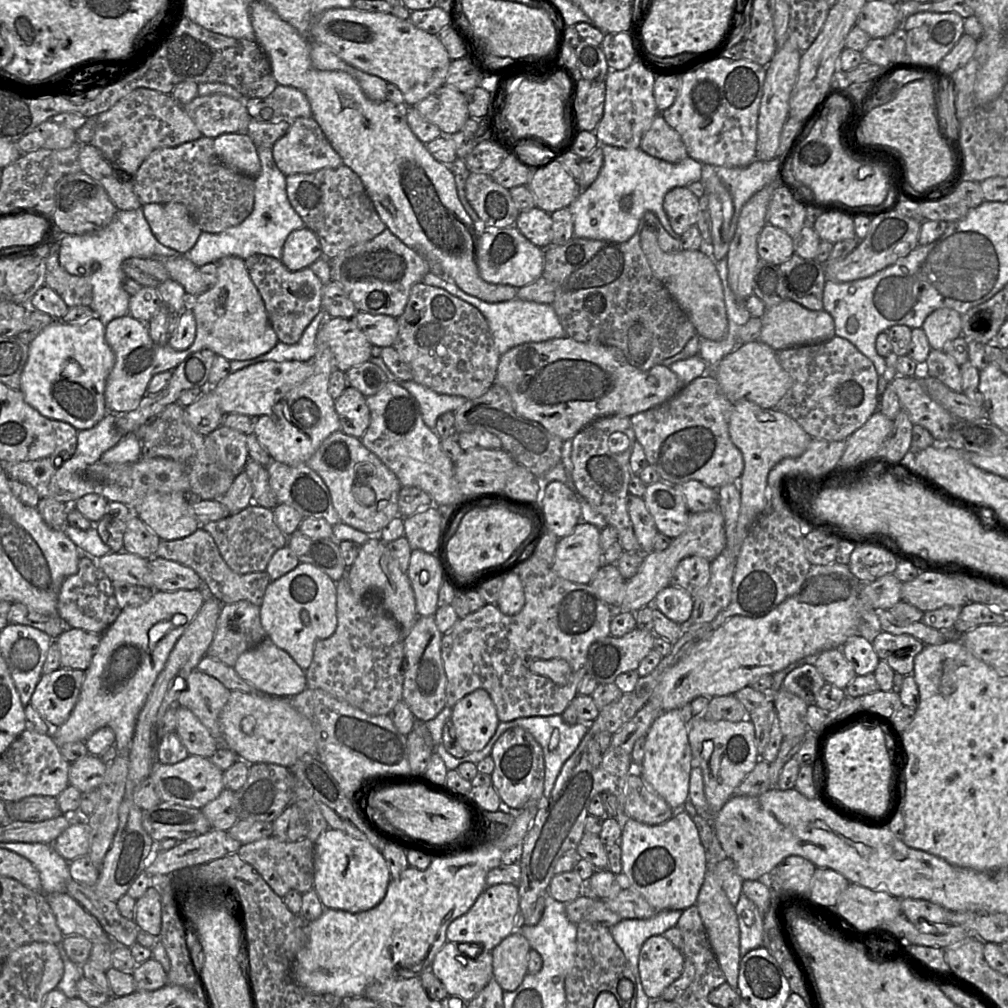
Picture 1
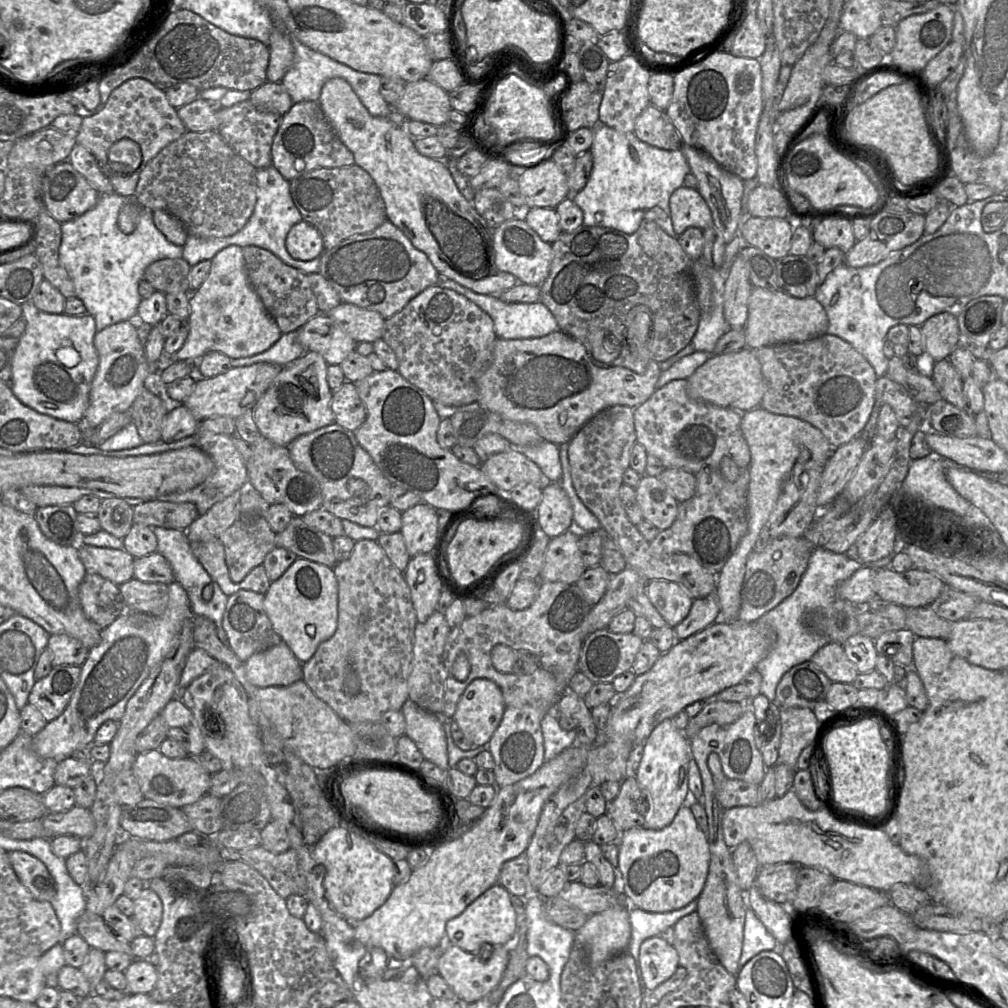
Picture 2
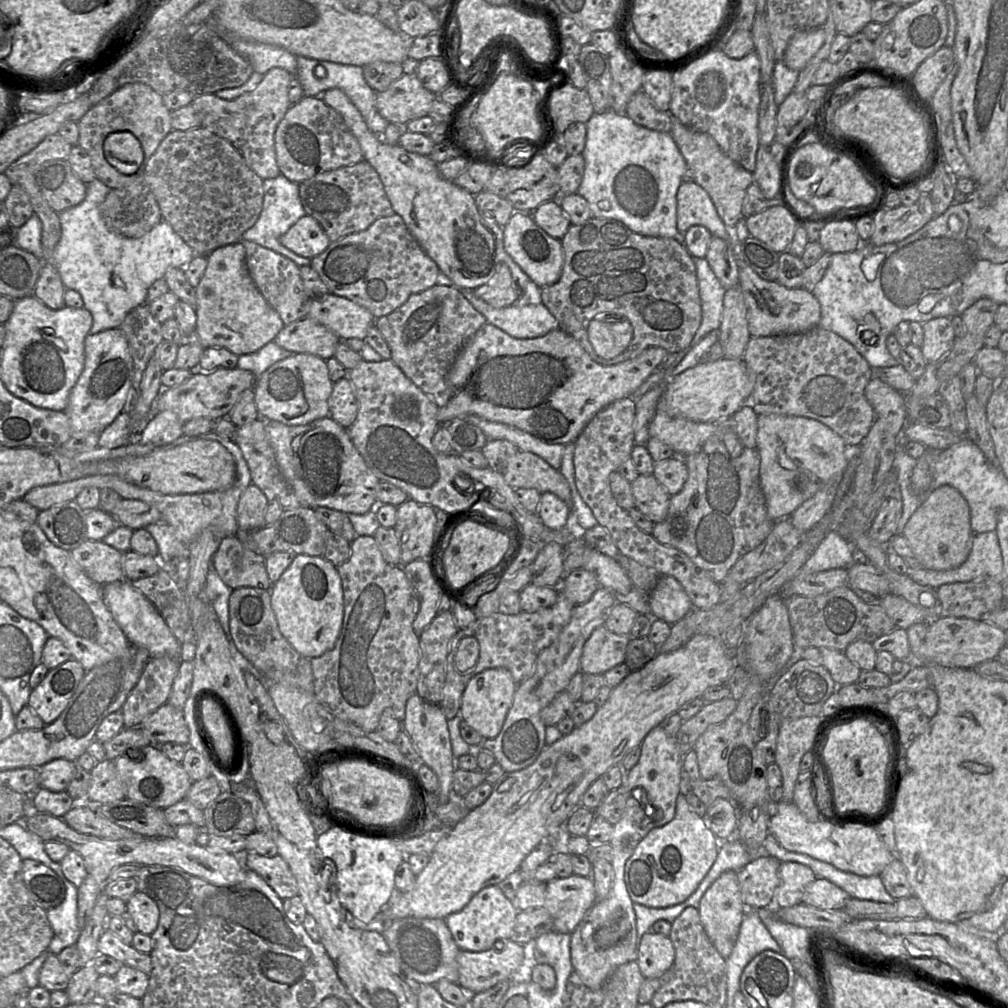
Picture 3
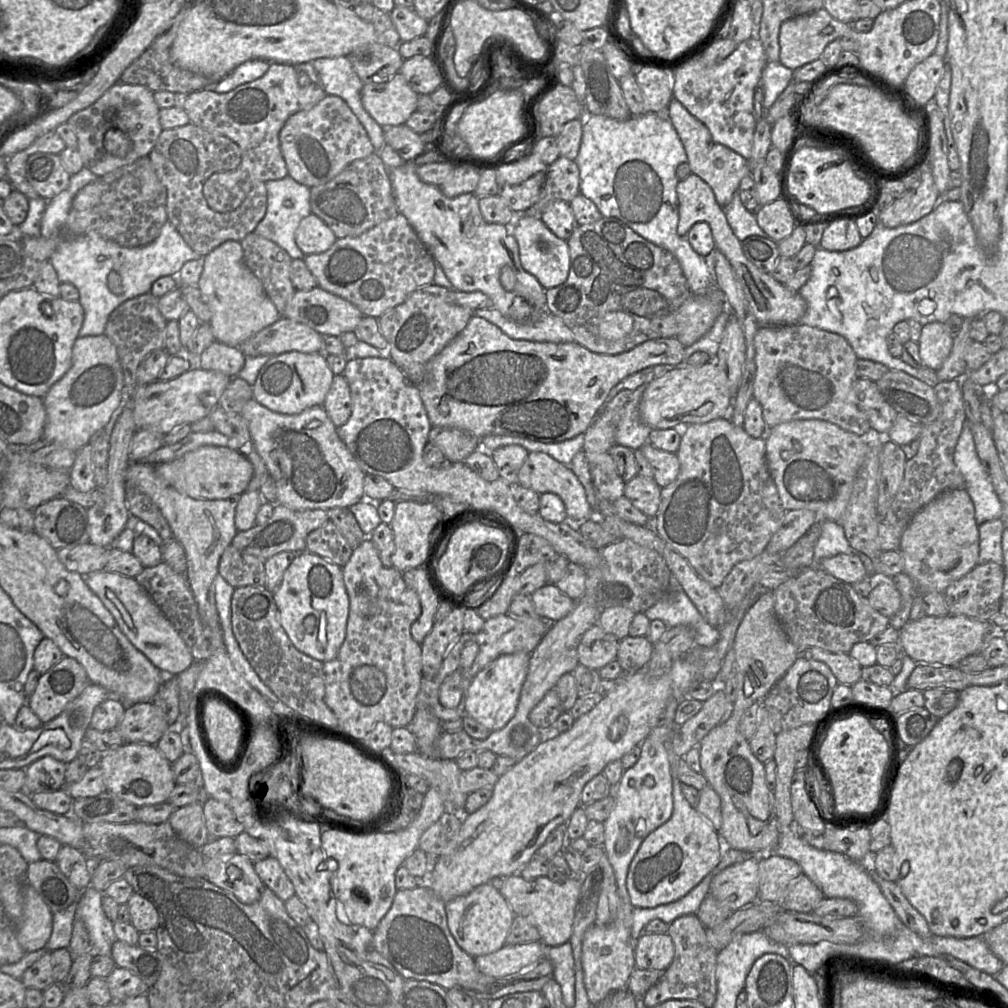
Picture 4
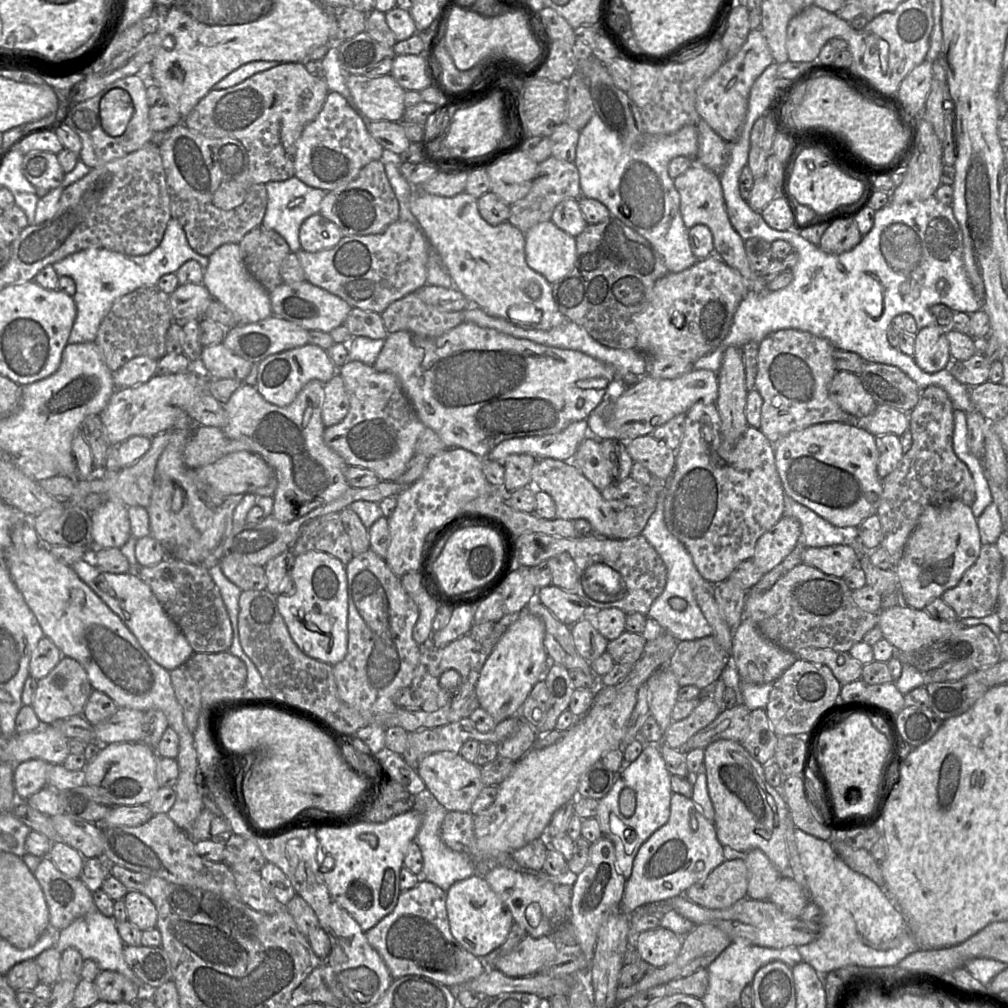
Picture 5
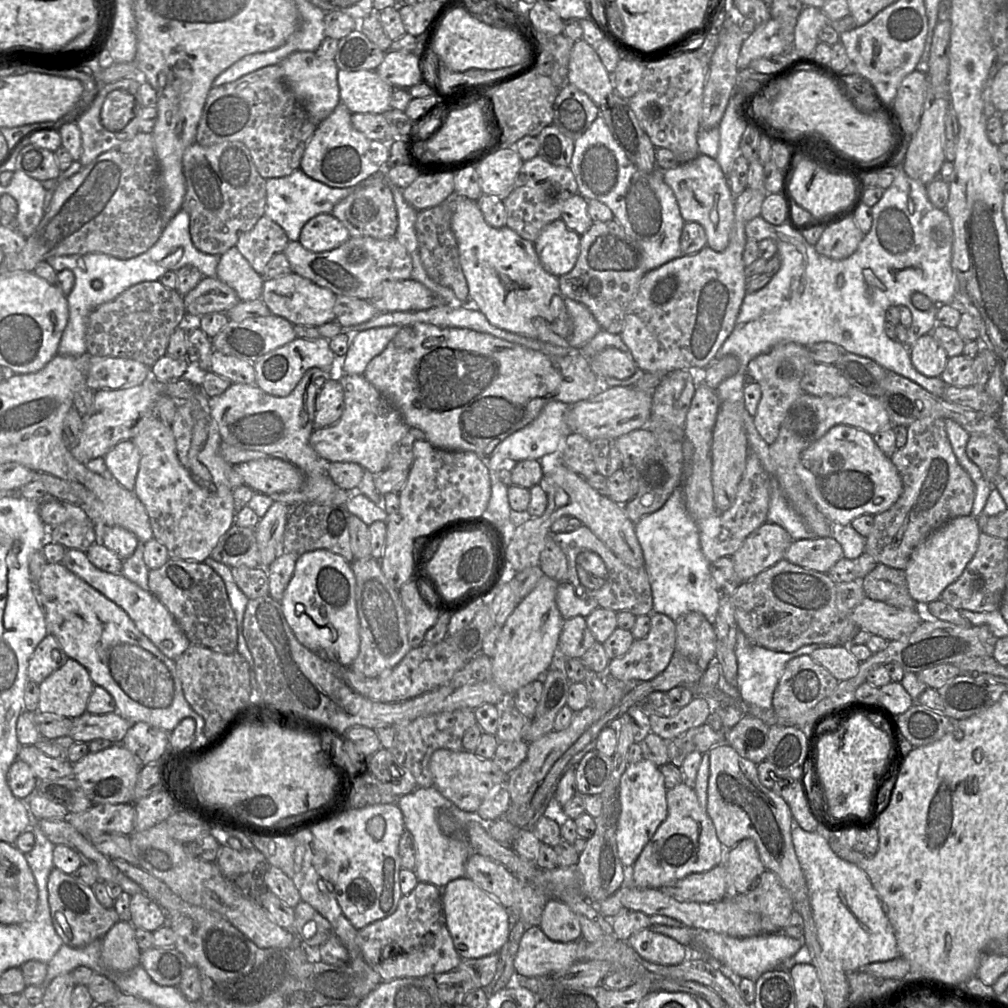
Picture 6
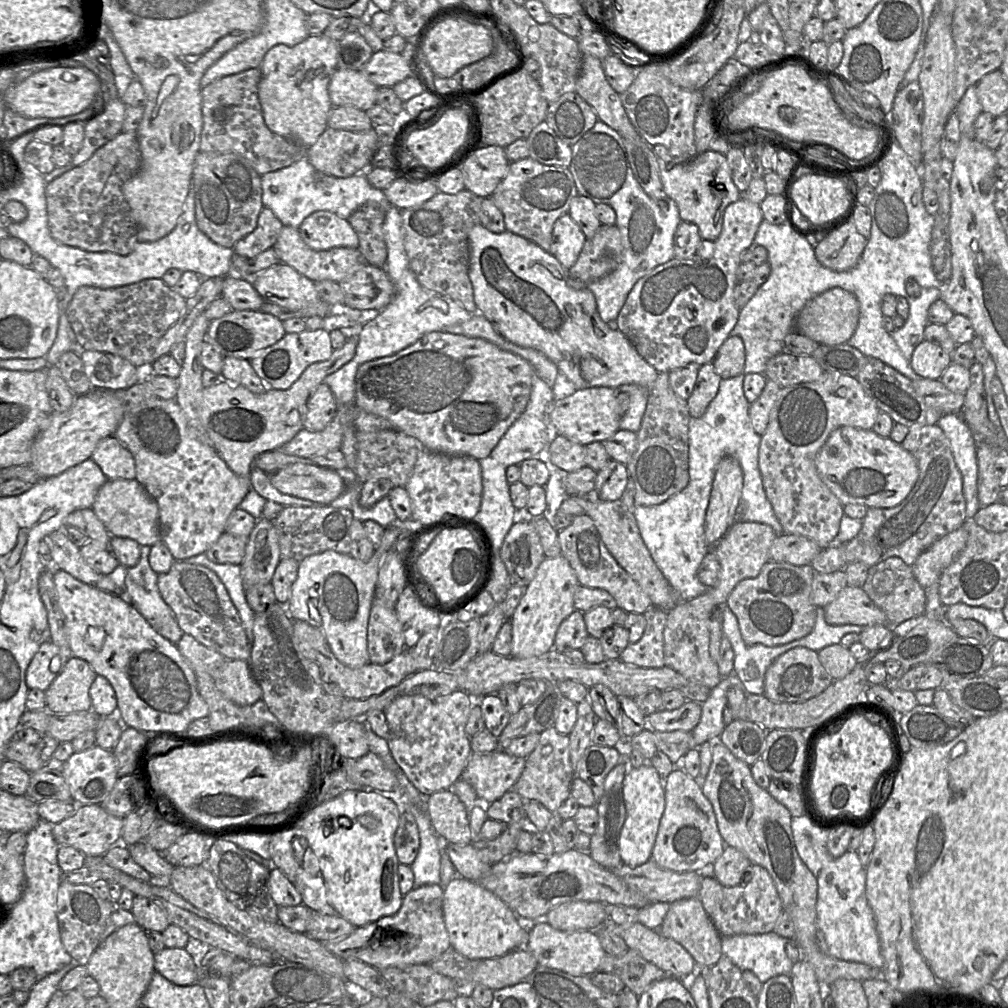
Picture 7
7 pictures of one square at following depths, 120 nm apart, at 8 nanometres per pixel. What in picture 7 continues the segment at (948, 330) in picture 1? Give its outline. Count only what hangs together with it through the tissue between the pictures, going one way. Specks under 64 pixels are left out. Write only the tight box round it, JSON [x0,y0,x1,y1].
[910,340,952,380]

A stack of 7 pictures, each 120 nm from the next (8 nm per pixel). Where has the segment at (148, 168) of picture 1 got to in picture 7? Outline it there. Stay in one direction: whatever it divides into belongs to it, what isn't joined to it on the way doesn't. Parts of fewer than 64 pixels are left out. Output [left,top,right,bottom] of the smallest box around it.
[192,151,264,248]

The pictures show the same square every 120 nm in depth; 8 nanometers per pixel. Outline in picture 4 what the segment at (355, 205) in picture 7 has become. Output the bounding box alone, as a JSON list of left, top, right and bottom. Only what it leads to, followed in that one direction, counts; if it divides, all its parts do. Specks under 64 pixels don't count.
[254,175,311,259]

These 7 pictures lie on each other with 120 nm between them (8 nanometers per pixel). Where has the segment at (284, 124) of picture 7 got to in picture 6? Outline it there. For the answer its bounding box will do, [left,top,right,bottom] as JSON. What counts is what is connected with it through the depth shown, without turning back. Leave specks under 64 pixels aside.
[280,52,340,125]

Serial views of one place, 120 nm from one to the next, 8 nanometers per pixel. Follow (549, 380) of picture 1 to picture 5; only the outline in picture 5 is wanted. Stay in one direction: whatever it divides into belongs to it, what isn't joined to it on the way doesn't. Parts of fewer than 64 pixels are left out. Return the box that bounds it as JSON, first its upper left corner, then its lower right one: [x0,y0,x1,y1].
[372,322,615,459]

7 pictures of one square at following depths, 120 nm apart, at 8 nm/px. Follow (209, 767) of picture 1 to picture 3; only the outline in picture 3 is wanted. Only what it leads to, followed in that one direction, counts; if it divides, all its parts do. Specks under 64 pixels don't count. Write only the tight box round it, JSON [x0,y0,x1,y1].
[113,745,192,809]

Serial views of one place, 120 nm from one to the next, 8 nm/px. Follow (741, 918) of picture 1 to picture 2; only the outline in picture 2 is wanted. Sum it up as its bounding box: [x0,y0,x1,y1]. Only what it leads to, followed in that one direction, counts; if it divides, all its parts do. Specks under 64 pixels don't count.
[739,908,778,970]

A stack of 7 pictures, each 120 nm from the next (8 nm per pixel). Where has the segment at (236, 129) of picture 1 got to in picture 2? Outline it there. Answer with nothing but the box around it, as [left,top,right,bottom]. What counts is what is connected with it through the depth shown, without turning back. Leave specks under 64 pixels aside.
[177,97,219,132]

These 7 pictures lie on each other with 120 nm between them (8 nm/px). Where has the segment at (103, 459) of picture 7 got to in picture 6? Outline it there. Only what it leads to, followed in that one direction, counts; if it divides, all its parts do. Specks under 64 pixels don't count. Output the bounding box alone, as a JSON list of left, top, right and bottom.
[104,440,141,490]

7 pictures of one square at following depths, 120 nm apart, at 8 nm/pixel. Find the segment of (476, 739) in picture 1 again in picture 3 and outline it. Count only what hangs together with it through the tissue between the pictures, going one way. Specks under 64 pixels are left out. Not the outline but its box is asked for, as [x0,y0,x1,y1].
[461,668,518,739]

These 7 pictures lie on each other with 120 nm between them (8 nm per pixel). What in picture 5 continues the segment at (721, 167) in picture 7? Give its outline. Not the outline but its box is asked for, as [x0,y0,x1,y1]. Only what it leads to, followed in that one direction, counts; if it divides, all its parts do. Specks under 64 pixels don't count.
[674,163,767,292]

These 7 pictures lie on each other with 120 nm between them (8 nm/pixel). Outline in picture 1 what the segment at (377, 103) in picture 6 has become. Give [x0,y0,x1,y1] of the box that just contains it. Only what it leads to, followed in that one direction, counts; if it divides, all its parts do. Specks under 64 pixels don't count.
[414,85,470,135]

